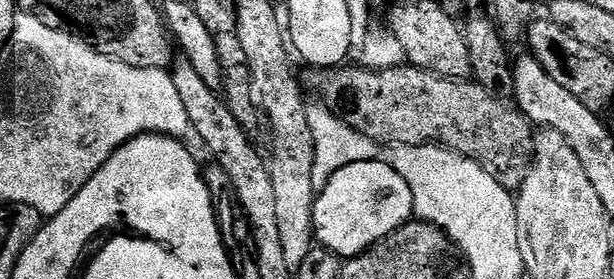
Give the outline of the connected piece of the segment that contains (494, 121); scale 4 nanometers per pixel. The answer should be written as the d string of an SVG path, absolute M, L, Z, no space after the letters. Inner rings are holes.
M361 64L350 65L311 73L314 75L310 78L310 86L314 90L322 90L326 97L326 109L344 116L352 129L368 135L382 148L433 144L446 150L455 150L460 156L480 164L480 168L484 168L484 172L488 172L488 176L492 176L492 180L496 180L496 184L500 184L505 190L516 192L522 186L534 158L535 131L522 111L509 101L490 94L473 80L441 78L409 64L394 66L391 70L367 70Z

